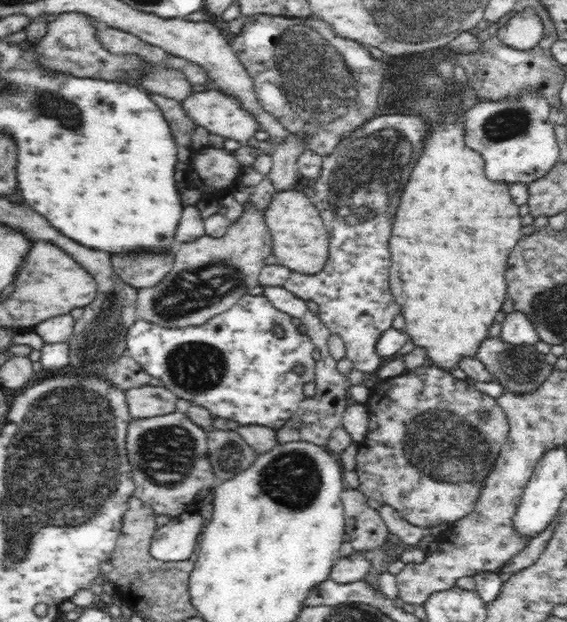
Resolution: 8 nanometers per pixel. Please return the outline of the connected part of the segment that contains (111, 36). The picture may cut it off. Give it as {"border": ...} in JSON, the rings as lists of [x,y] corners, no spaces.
{"border":[[[100,23],[97,25],[98,41],[102,48],[111,54],[131,55],[143,59],[143,62],[155,65],[166,62],[170,57],[163,49],[151,45],[123,30],[113,29]]]}

